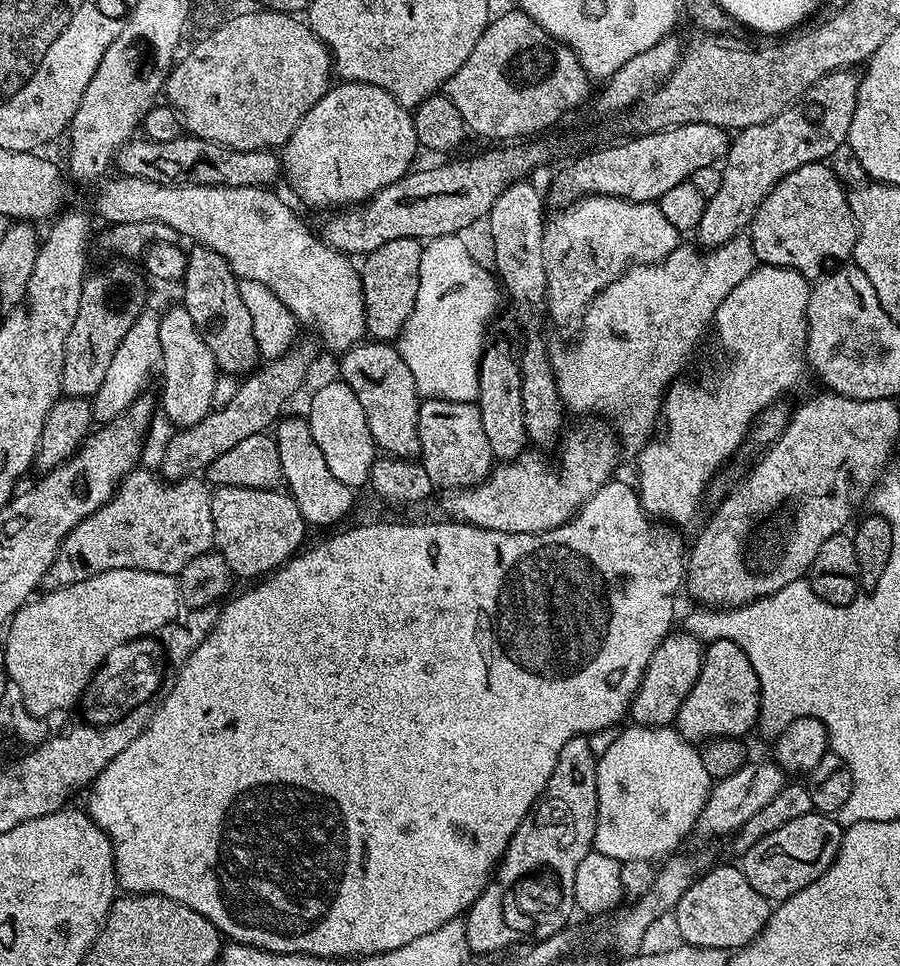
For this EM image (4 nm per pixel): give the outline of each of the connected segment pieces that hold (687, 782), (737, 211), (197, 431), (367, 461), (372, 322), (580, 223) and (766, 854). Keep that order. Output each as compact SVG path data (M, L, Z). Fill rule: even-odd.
M633 723L631 727L620 730L615 741L596 761L598 806L592 847L595 851L621 862L659 861L675 853L679 849L676 847L684 838L690 832L693 833L714 781L710 774L706 774L706 766L702 766L700 748L685 740L675 727L647 728L644 724L637 723Z
M841 70L838 72L831 72L830 74L826 74L822 78L818 78L814 81L813 84L811 84L810 87L807 88L802 95L800 95L800 99L795 100L794 103L789 104L788 107L782 109L782 111L774 118L770 118L767 122L759 124L758 126L750 126L749 128L739 129L739 131L731 137L728 145L728 153L725 154L722 161L722 167L720 168L720 173L722 174L722 187L718 189L718 194L707 197L704 206L704 213L702 214L702 222L698 222L698 226L696 227L696 231L694 233L695 239L700 239L701 242L699 241L699 243L708 250L716 248L720 244L730 242L735 236L741 235L741 233L743 233L745 229L751 225L754 214L756 213L758 206L762 203L762 201L764 201L766 194L770 192L772 187L774 187L779 180L786 178L786 174L790 174L794 170L798 170L798 166L806 166L807 164L827 161L829 159L827 156L834 155L840 147L843 149L848 143L848 135L850 134L850 118L854 118L854 106L856 105L859 89L860 82L855 71Z
M300 342L289 348L286 354L261 363L255 370L247 373L237 383L234 398L230 398L226 406L213 408L206 414L206 418L202 418L202 422L194 426L173 431L173 436L169 438L168 445L160 456L159 475L175 482L203 473L210 462L218 458L218 454L224 454L235 443L242 442L242 438L268 432L281 419L288 399L303 386L315 356L316 352L310 345Z
M333 378L329 384L324 384L312 396L308 404L306 419L310 426L310 434L314 442L318 442L318 450L322 450L322 458L326 458L326 466L330 466L330 474L338 478L338 482L346 482L353 490L369 483L372 474L372 464L378 459L376 440L370 434L370 426L366 426L366 410L362 410L362 402L354 395L354 390L339 378Z
M394 238L394 242L385 242L378 250L363 257L358 268L362 314L366 318L366 332L377 342L392 342L406 326L410 310L418 298L418 266L422 266L424 244L414 238Z
M581 196L557 216L549 215L542 238L546 266L546 312L556 324L579 321L594 296L618 279L633 263L664 260L681 243L682 234L670 226L659 203L634 202L617 196Z
M813 810L766 834L742 856L746 882L770 902L779 902L798 894L830 867L840 849L844 828L831 815Z

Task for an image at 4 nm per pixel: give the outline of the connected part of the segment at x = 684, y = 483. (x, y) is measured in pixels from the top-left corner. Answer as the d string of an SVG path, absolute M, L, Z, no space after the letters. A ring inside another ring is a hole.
M760 264L752 269L752 273L746 278L742 278L742 282L738 282L738 286L734 286L734 290L730 290L730 294L726 294L726 298L722 298L722 302L716 311L714 321L714 332L717 332L716 344L720 347L720 352L724 355L724 365L716 372L716 388L712 384L699 384L698 381L692 380L689 384L683 384L683 379L677 378L668 385L668 391L664 393L662 407L660 409L659 428L658 431L649 439L643 448L639 449L640 456L640 484L638 483L638 495L640 504L644 511L653 518L659 518L661 521L667 522L672 526L681 526L680 524L688 524L700 512L700 499L704 496L704 491L708 488L708 483L716 476L716 471L743 446L744 440L749 439L752 431L752 421L760 415L764 408L769 408L772 404L777 403L783 392L788 392L791 388L796 388L800 384L800 379L806 373L806 361L804 359L804 351L806 350L806 342L808 341L808 319L806 318L806 306L808 305L808 294L810 291L810 280L801 274L789 268L782 266L770 266L769 264Z

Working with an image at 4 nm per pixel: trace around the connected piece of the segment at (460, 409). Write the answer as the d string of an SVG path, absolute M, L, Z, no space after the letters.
M423 399L418 412L418 436L420 455L419 460L429 475L433 487L440 490L454 490L472 488L480 484L491 472L495 456L490 450L486 430L482 427L482 418L479 407L471 401L458 403L454 400Z

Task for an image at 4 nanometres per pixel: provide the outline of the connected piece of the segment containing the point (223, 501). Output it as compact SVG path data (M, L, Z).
M221 488L212 492L215 547L226 558L233 577L262 578L301 551L306 525L294 498L275 488Z

